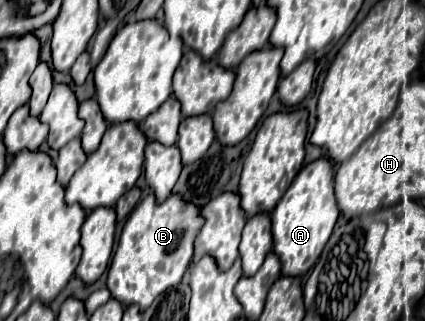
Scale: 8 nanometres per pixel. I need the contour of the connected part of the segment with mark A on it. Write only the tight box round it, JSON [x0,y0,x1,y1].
[272,158,340,276]

